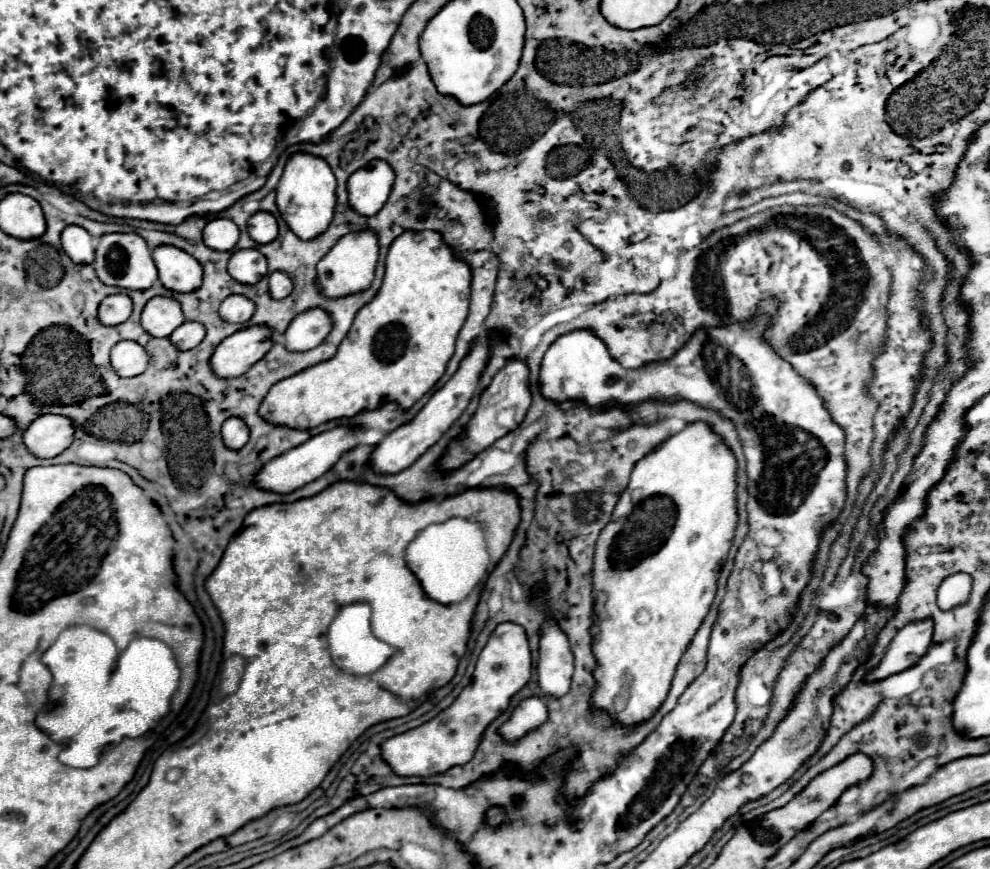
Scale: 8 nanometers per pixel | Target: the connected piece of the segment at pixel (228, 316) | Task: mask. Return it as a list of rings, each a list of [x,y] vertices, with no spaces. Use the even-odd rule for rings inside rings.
[[[230,295],[220,305],[220,317],[228,323],[246,323],[256,309],[256,303],[246,295]]]

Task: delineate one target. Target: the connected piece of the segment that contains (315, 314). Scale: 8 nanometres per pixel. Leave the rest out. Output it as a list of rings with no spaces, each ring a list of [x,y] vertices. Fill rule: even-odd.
[[[312,307],[312,311],[302,311],[292,319],[290,327],[284,333],[284,345],[290,351],[308,351],[320,345],[328,331],[332,331],[332,319],[324,307]]]

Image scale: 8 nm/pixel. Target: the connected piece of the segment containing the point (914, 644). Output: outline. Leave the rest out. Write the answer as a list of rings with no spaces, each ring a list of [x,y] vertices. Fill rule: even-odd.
[[[918,621],[902,627],[892,639],[882,663],[866,677],[868,681],[880,681],[894,673],[900,673],[916,665],[932,643],[932,621]]]

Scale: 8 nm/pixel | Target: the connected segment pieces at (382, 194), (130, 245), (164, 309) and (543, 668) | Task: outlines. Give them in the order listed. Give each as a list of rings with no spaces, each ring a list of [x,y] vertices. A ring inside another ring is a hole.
[[[372,159],[348,179],[348,199],[352,209],[362,215],[376,215],[386,203],[396,173],[384,159]]]
[[[106,233],[96,247],[94,271],[106,285],[118,285],[124,289],[148,289],[158,281],[158,271],[152,259],[152,249],[138,233]]]
[[[152,297],[142,311],[142,327],[152,337],[168,337],[184,321],[182,307],[172,297]]]
[[[556,621],[544,623],[544,633],[540,639],[540,659],[538,659],[538,681],[546,695],[564,695],[570,689],[570,679],[574,671],[574,657],[566,635],[560,631]]]

